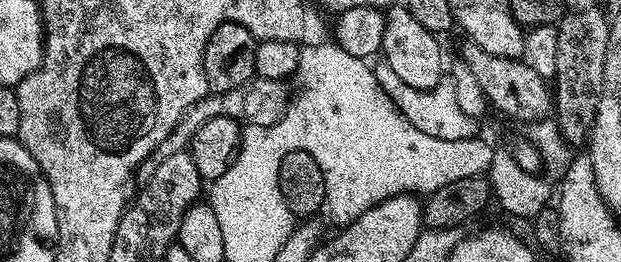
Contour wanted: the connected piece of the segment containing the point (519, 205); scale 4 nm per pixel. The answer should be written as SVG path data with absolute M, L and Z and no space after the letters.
M542 119L536 122L532 126L532 129L533 134L531 134L531 140L537 146L537 150L541 152L543 173L546 173L553 180L553 185L549 181L540 181L540 176L530 173L522 173L520 171L512 171L513 173L509 173L509 169L511 170L511 157L508 152L498 152L494 156L487 174L492 196L495 198L496 204L497 201L501 204L502 211L510 213L513 217L526 217L526 219L537 217L539 211L550 208L551 202L555 197L554 183L560 182L561 178L565 176L571 160L570 146L561 137L555 120Z

